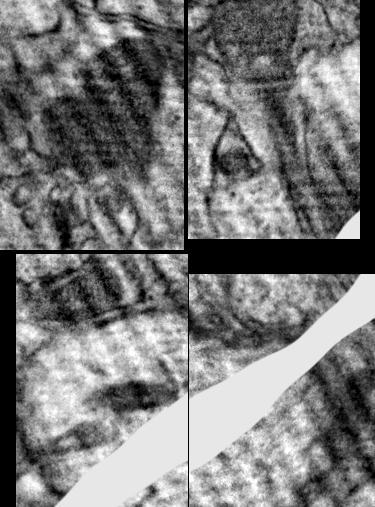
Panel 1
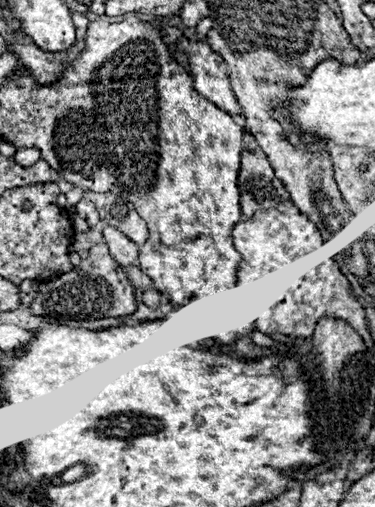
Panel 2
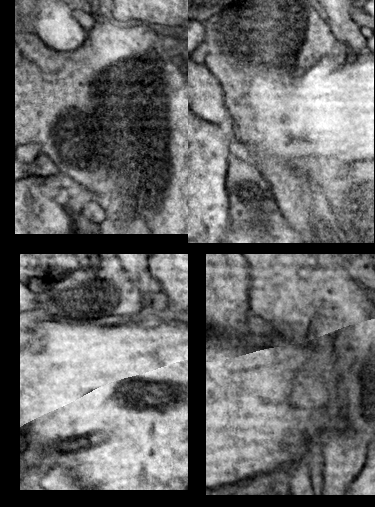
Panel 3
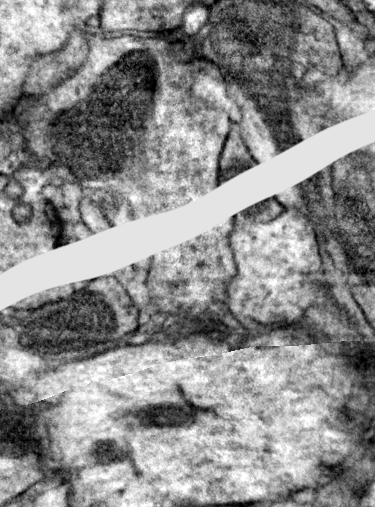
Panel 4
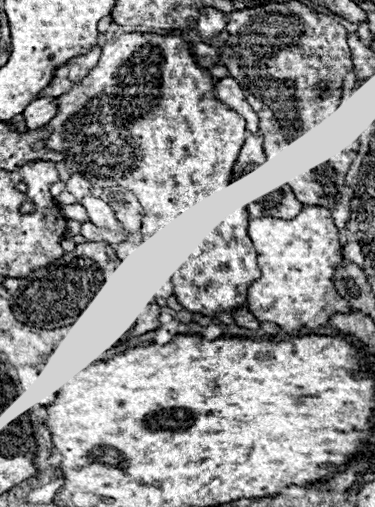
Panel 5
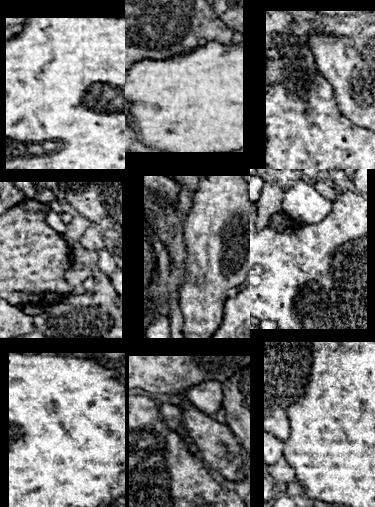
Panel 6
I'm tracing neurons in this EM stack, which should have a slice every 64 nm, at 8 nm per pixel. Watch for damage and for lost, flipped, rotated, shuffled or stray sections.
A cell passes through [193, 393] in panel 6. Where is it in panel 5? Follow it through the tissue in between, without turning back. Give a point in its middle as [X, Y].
[211, 22]

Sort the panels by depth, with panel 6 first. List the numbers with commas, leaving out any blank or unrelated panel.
6, 3, 2, 1, 4, 5

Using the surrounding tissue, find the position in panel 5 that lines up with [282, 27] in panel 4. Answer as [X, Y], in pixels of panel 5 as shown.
[295, 34]

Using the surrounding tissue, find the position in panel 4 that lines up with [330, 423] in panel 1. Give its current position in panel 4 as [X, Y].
[341, 404]

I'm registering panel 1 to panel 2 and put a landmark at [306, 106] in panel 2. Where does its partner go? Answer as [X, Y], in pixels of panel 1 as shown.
[287, 92]

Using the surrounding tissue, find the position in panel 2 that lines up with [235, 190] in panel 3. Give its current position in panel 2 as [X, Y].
[250, 189]

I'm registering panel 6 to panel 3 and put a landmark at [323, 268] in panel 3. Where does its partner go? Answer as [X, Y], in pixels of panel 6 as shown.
[337, 116]

